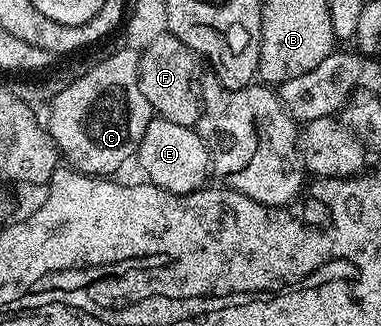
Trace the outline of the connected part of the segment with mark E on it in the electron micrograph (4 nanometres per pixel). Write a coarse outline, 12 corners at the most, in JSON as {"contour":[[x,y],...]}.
{"contour":[[157,116],[138,162],[149,182],[195,193],[212,155],[195,128]]}

